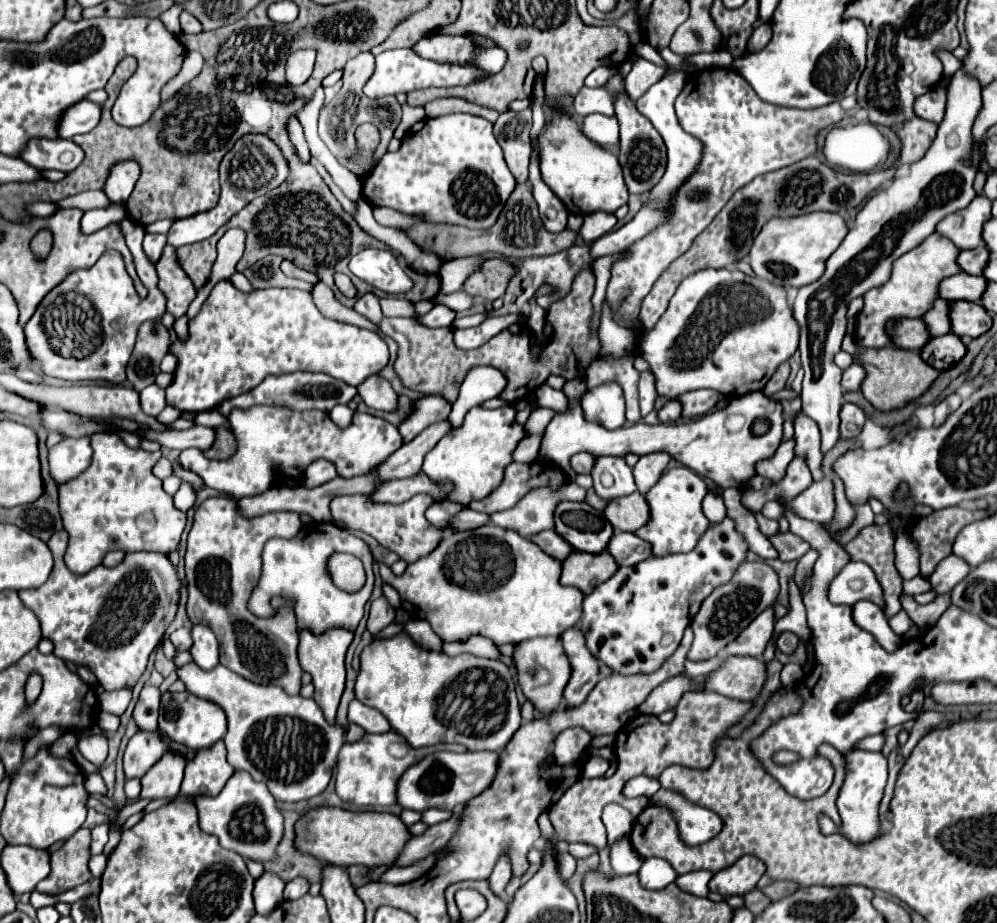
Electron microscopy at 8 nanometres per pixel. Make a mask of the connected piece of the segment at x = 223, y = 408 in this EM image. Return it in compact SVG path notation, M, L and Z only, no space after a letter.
M293 372L293 374L281 374L281 376L267 376L257 388L253 388L251 392L245 392L233 400L223 400L217 410L219 414L227 416L233 408L249 408L255 404L267 404L267 406L283 406L283 408L291 408L291 410L323 410L323 412L331 412L333 406L337 404L347 404L349 400L353 400L357 394L355 386L349 386L341 380L335 380L327 374L311 374L311 372Z

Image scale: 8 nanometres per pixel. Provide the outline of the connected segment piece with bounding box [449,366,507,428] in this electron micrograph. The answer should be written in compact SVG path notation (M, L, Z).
M473 366L463 384L459 386L459 396L453 402L453 410L449 414L449 420L453 428L461 424L467 410L473 406L481 406L489 398L497 398L507 386L507 378L503 372L499 372L493 366Z

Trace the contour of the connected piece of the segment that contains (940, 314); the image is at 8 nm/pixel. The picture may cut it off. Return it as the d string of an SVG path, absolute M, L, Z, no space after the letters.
M935 300L933 308L921 316L931 336L943 336L949 332L949 300Z

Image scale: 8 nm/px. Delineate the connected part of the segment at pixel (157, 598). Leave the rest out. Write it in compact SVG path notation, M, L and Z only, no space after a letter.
M67 532L53 534L47 546L55 560L49 580L39 588L21 590L19 598L41 622L43 638L55 644L53 654L87 666L105 690L135 686L179 608L181 578L169 556L131 552L115 568L99 564L87 574L73 574L63 562Z

